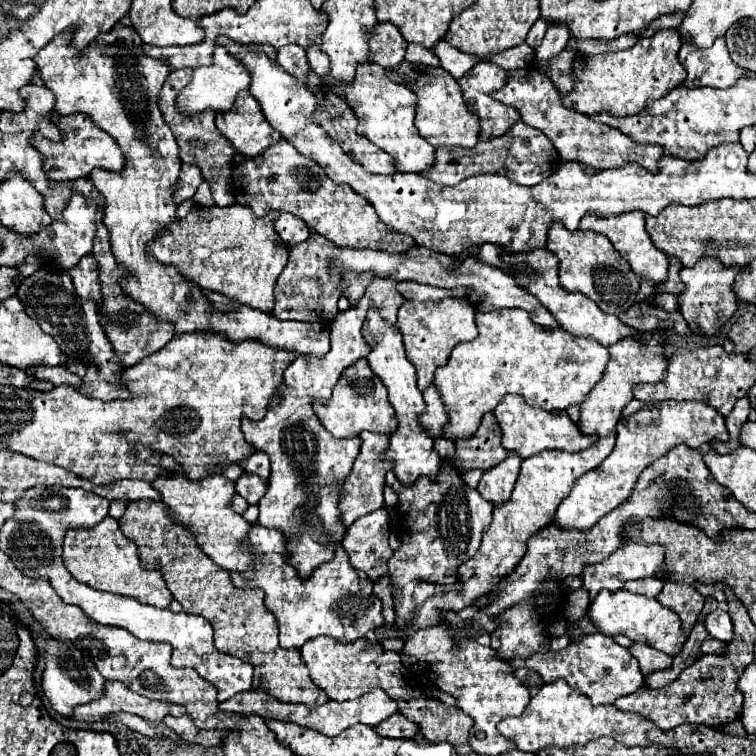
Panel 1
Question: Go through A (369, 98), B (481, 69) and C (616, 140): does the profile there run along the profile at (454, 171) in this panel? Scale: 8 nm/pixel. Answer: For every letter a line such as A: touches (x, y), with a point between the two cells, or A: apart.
A: touches (432, 162)
B: touches (502, 134)
C: touches (544, 135)

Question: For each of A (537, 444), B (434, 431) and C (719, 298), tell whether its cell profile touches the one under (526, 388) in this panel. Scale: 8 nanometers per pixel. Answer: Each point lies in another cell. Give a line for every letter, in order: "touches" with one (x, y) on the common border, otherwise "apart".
A: touches (526, 403)
B: touches (444, 405)
C: apart

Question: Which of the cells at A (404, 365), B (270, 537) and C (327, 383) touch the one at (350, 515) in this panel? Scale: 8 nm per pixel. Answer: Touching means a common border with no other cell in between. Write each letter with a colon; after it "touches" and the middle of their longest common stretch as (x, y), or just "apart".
A: touches (387, 455)
B: apart
C: touches (344, 482)

